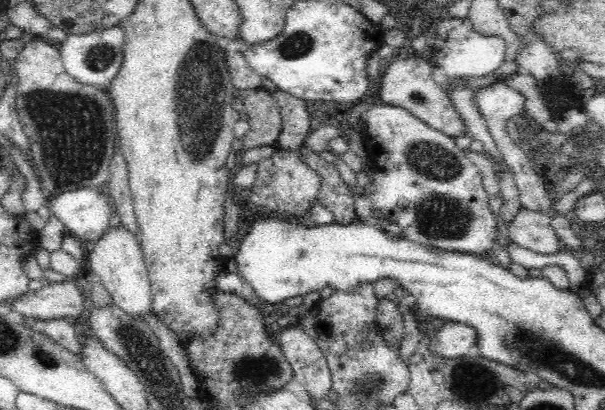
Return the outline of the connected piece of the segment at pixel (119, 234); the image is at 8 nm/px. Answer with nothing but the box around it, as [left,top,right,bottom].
[86,224,153,319]

